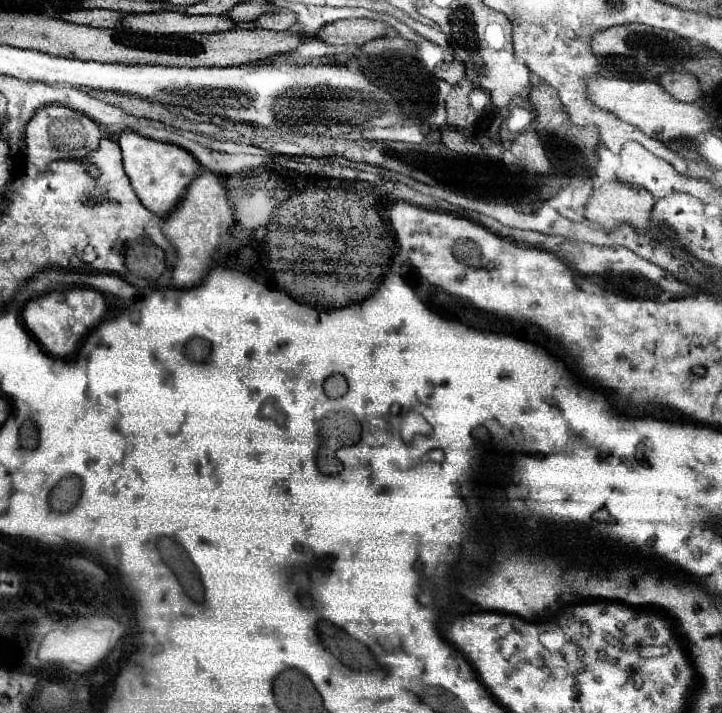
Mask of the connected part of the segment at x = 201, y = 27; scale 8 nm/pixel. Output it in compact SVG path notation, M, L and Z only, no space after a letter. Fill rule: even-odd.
M178 11L134 13L124 17L124 25L152 35L192 35L192 33L224 33L238 25L228 15L186 15Z

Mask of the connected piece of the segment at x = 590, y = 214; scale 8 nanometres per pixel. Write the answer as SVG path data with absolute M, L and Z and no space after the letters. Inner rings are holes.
M608 181L588 197L586 219L596 221L606 231L618 227L622 221L630 223L638 231L646 231L654 201L656 199L646 193L646 189Z

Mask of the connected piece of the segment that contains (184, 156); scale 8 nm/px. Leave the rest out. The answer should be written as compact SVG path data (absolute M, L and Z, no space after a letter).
M124 131L120 135L118 143L122 149L124 171L130 179L134 193L142 201L142 205L160 217L168 215L182 199L184 189L190 185L190 181L198 175L200 165L196 163L196 159L182 147L176 147L172 143L160 143L154 139L146 139L134 131Z

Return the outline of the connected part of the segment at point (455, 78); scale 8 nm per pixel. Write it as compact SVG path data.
M444 61L444 63L436 65L434 75L438 79L448 81L450 85L458 85L466 77L466 67L462 67L460 61Z

